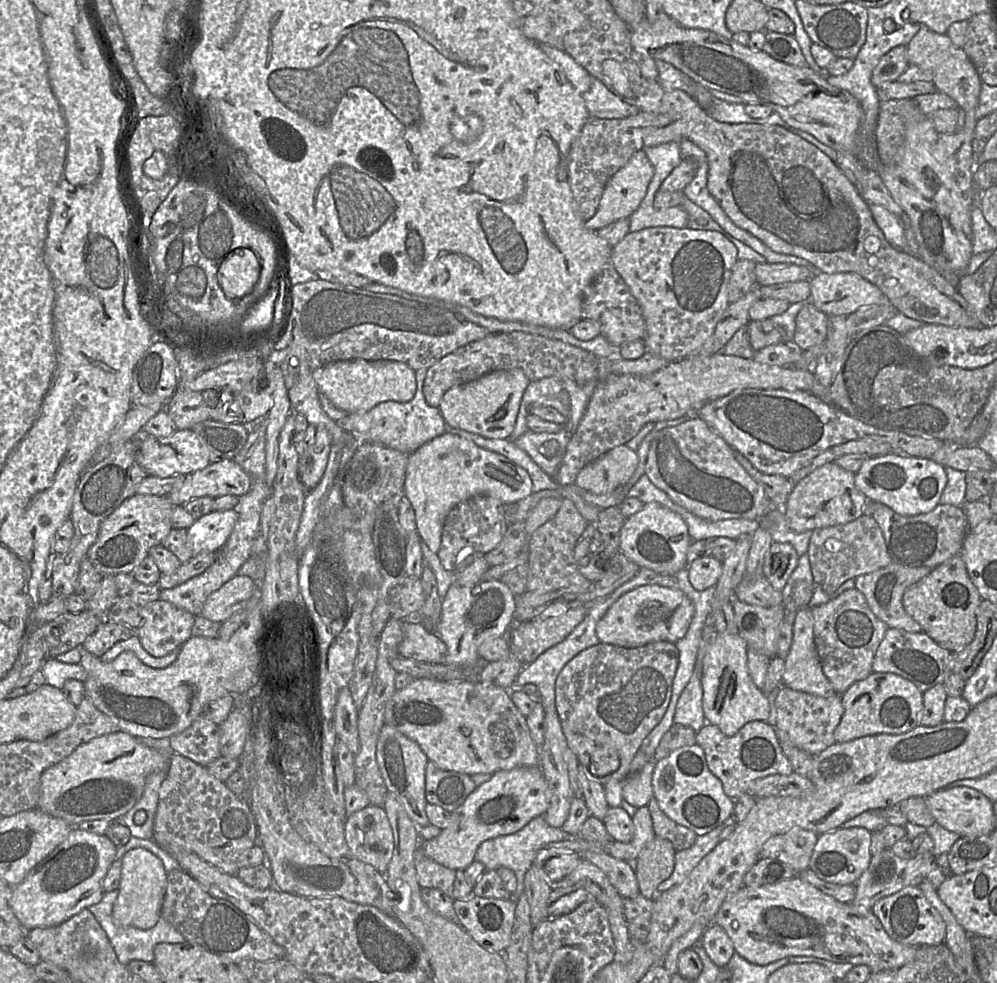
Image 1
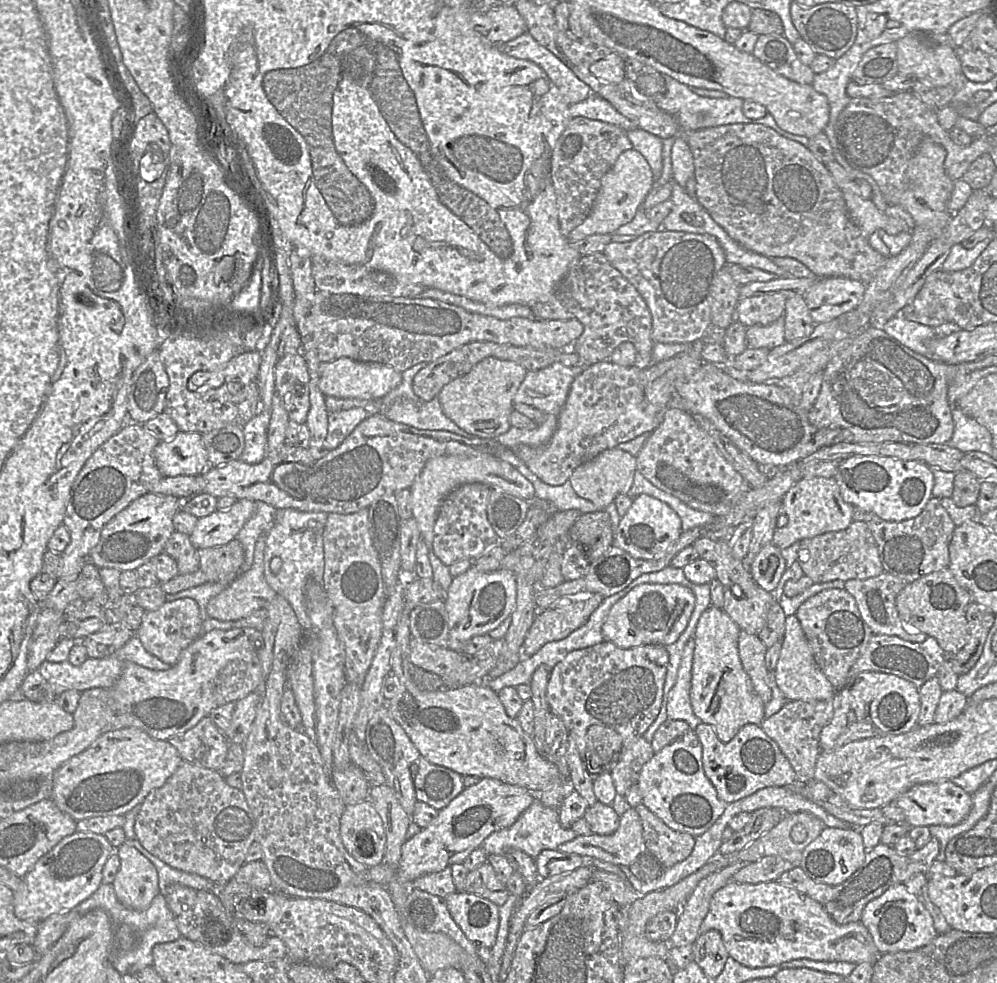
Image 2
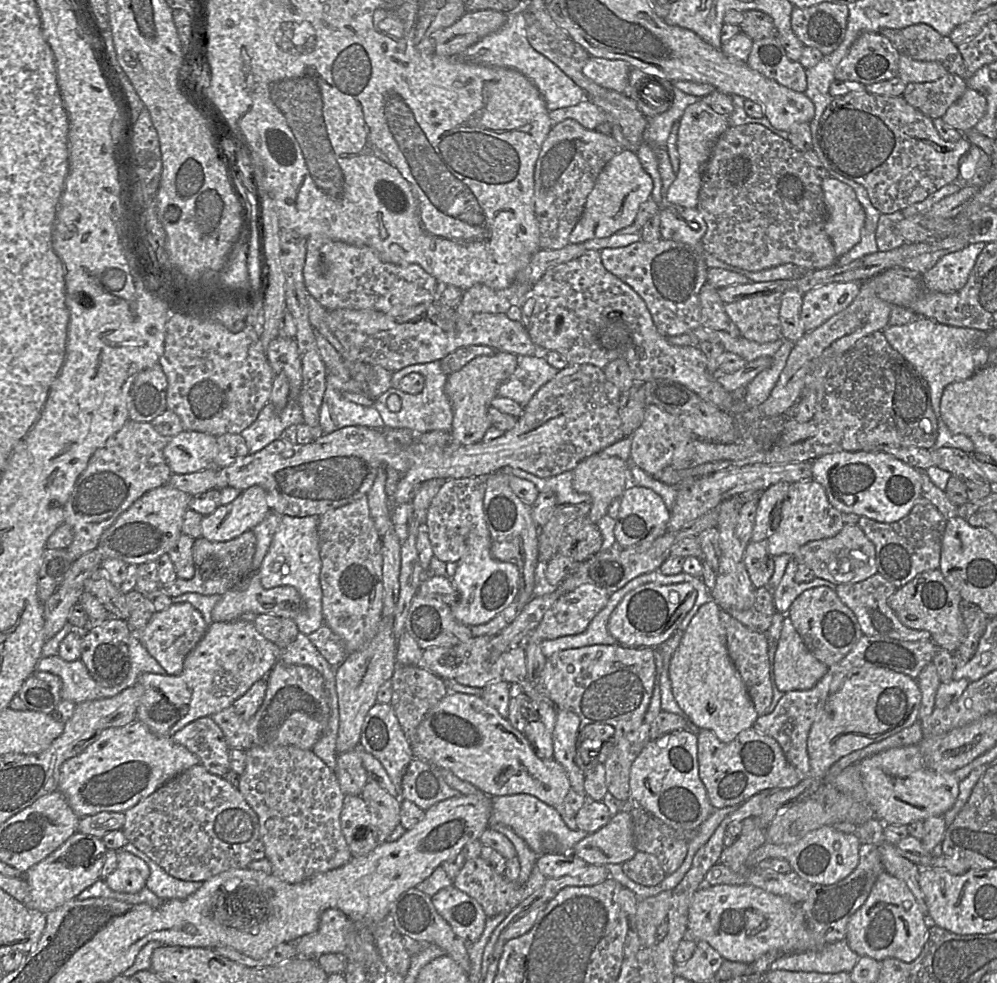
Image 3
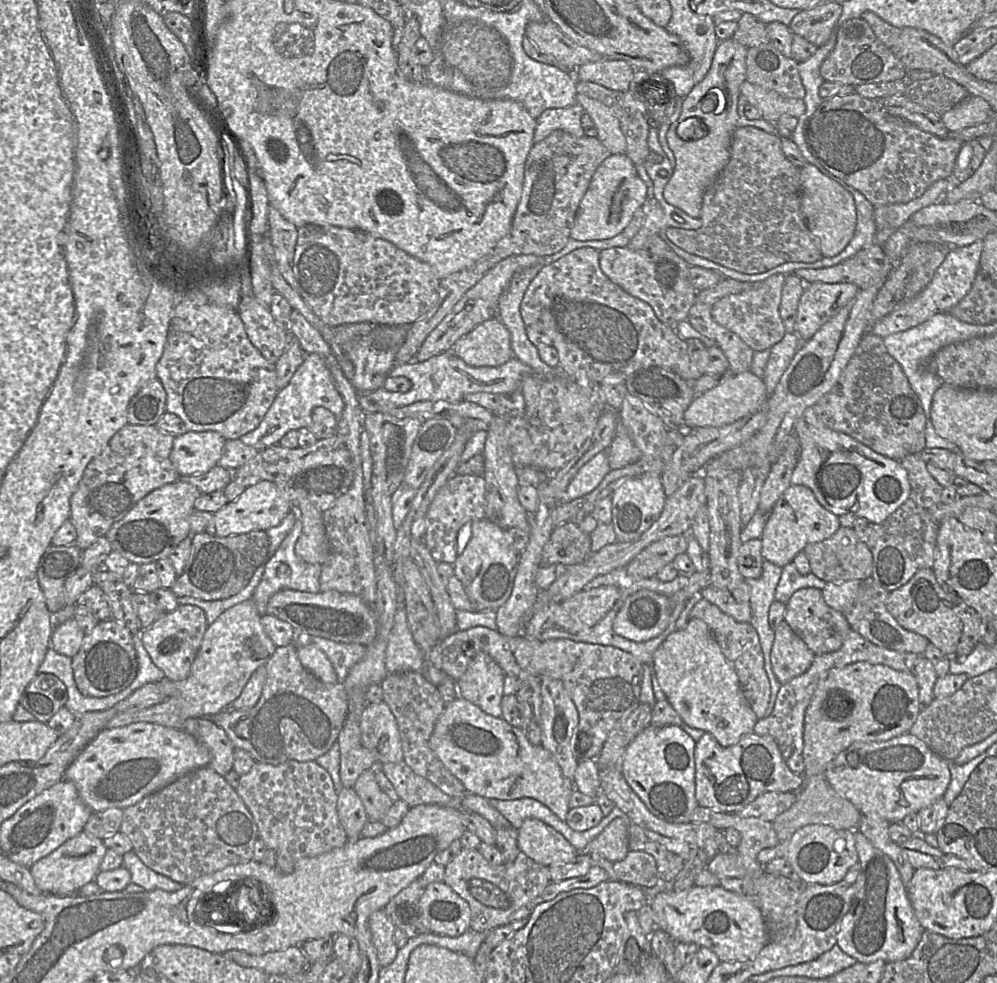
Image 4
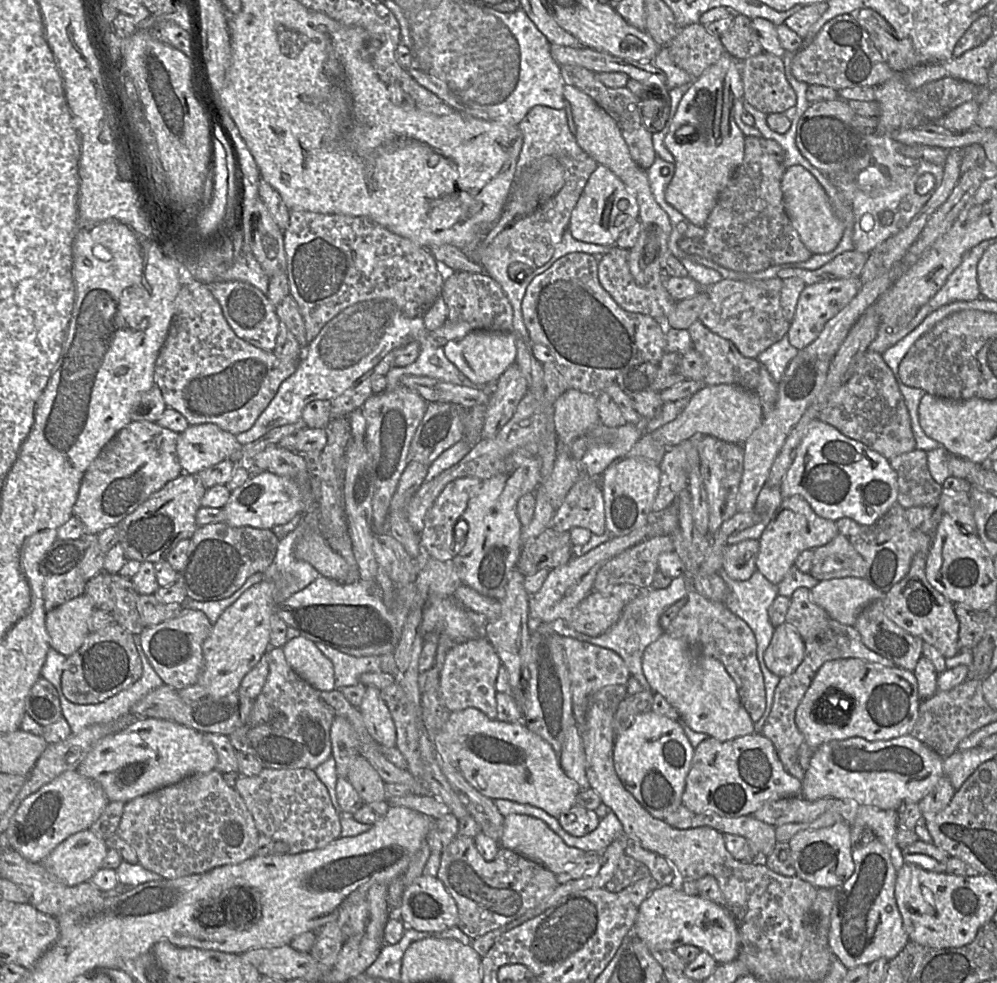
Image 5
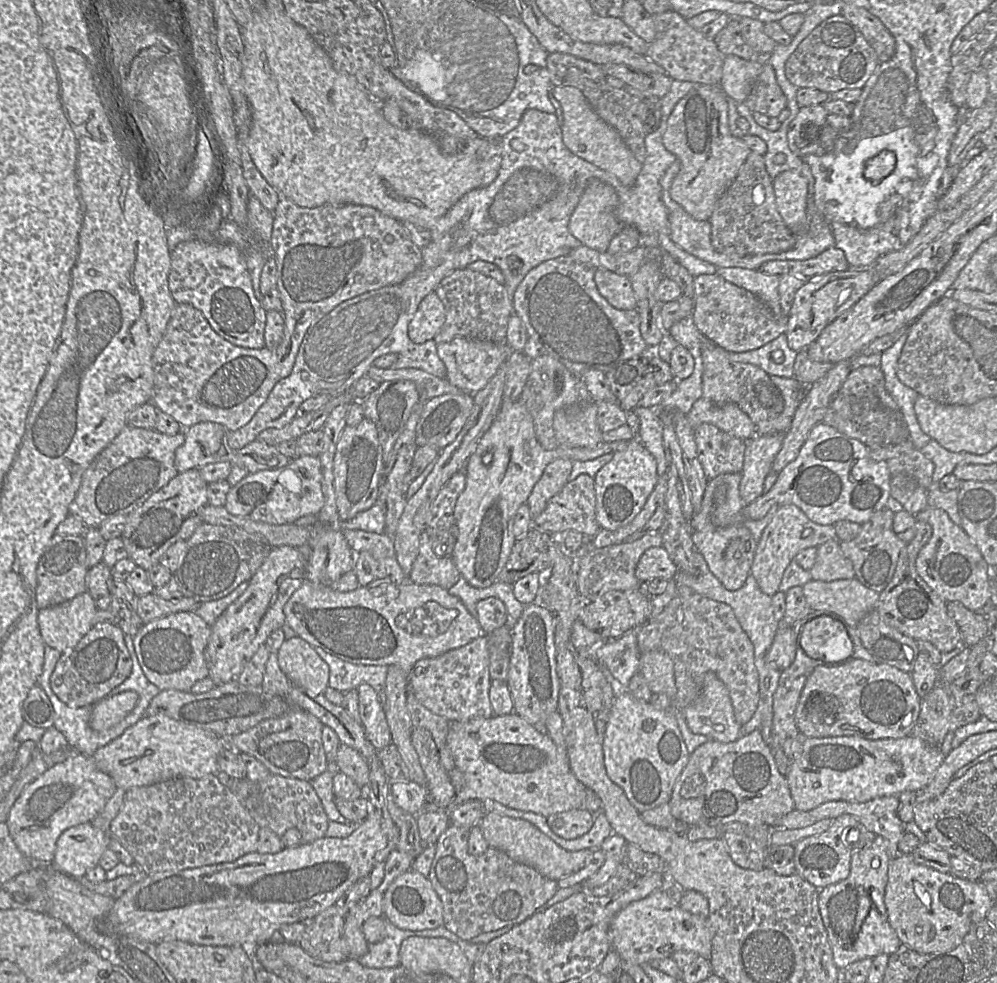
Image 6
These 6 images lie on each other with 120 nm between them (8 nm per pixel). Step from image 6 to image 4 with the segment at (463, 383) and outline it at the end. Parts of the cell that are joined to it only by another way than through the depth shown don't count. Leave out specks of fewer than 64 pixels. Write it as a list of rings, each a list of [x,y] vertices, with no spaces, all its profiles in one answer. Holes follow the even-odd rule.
[[[497,317],[463,335],[450,351],[472,367],[500,366],[514,356],[511,334]]]

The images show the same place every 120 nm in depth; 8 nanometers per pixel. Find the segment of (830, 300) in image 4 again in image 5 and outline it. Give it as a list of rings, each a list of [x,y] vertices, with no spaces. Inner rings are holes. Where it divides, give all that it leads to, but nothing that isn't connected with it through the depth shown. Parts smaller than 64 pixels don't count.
[[[860,277],[835,279],[806,285],[799,296],[795,315],[789,326],[790,344],[798,350],[802,350],[812,343],[819,336],[825,324],[857,295],[861,287]]]

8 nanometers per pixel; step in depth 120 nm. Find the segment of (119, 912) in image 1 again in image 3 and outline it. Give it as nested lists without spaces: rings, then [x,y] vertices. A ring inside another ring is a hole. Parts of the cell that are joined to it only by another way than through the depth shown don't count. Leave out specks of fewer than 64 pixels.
[[[117,851],[117,867],[105,879],[110,889],[121,893],[137,893],[146,886],[150,875],[148,865],[139,857]]]

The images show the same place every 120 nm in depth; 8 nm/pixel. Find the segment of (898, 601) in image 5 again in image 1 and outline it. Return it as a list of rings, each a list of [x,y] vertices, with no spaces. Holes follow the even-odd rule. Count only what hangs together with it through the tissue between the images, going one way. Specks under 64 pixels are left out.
[[[961,554],[932,569],[926,577],[906,589],[902,597],[907,614],[921,626],[923,632],[951,653],[962,650],[973,640],[976,610],[981,601]]]

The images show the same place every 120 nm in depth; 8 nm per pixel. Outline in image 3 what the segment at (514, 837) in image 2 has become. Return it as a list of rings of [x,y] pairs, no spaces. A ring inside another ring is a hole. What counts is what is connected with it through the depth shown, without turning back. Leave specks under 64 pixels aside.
[[[515,794],[497,796],[491,797],[491,800],[492,810],[488,822],[489,828],[497,824],[506,825],[522,838],[536,855],[545,854],[542,837],[547,833],[553,834],[557,838],[557,854],[572,853],[573,847],[589,834],[579,829],[571,830],[568,828],[555,808],[532,795]]]

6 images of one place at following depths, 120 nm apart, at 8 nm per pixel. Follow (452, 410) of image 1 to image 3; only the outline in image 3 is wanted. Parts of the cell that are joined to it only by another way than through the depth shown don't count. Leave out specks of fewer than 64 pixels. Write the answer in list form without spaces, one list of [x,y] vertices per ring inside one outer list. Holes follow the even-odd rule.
[[[496,352],[492,356],[478,356],[462,369],[448,376],[444,390],[453,410],[452,444],[464,446],[482,440],[486,431],[492,426],[488,416],[491,401],[498,396],[499,386],[514,373],[517,363],[516,355]]]

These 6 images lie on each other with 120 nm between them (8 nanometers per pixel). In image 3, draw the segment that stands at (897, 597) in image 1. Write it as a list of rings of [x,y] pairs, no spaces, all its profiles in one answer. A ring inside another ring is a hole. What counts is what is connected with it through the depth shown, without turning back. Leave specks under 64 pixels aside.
[[[876,573],[858,583],[838,585],[834,590],[839,599],[855,614],[863,635],[889,637],[909,642],[931,640],[930,632],[903,625],[889,606],[889,598],[897,589],[882,575]]]

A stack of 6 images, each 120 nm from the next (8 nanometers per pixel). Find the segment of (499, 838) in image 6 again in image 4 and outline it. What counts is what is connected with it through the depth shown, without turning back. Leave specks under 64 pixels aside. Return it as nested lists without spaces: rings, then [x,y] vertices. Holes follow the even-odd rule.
[[[525,819],[516,833],[519,850],[546,867],[568,863],[579,853],[559,832],[538,819]]]

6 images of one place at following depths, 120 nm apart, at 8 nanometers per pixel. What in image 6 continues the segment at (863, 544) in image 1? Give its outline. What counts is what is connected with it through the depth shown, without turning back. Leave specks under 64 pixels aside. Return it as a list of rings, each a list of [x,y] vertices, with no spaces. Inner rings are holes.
[[[838,539],[817,547],[816,561],[809,570],[813,580],[825,582],[855,578],[852,562],[843,554]]]

